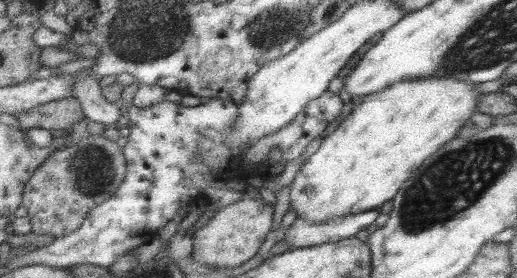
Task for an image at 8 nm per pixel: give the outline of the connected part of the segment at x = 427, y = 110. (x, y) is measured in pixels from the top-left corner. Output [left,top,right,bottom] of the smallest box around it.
[289,76,481,224]

